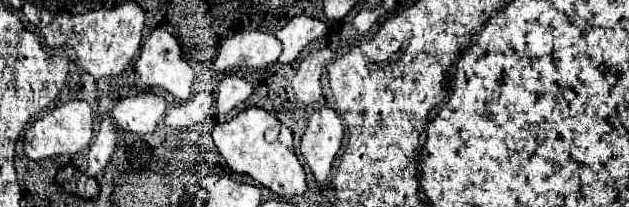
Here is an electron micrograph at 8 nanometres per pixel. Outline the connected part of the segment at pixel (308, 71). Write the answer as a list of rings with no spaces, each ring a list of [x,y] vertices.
[[[329,48],[313,50],[301,63],[299,73],[291,81],[295,95],[301,103],[313,105],[321,97],[321,77],[323,69],[331,61],[333,52]]]

